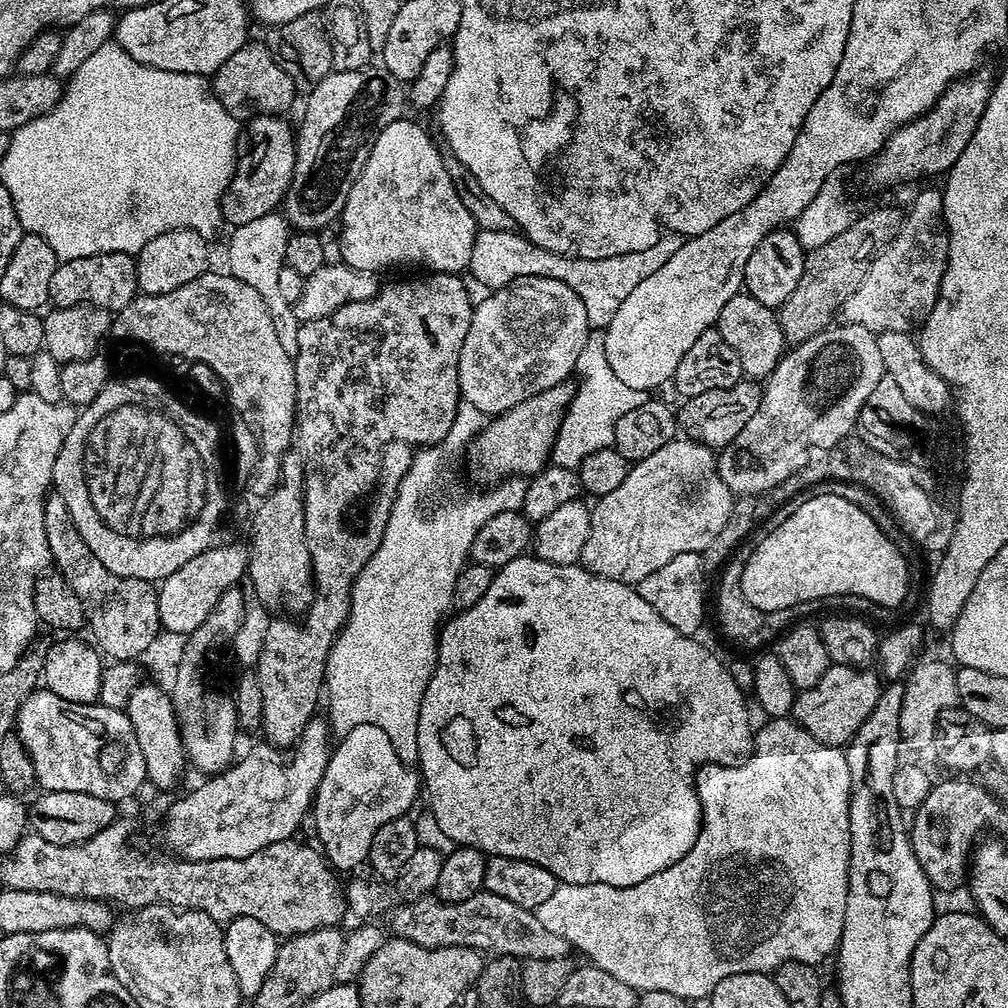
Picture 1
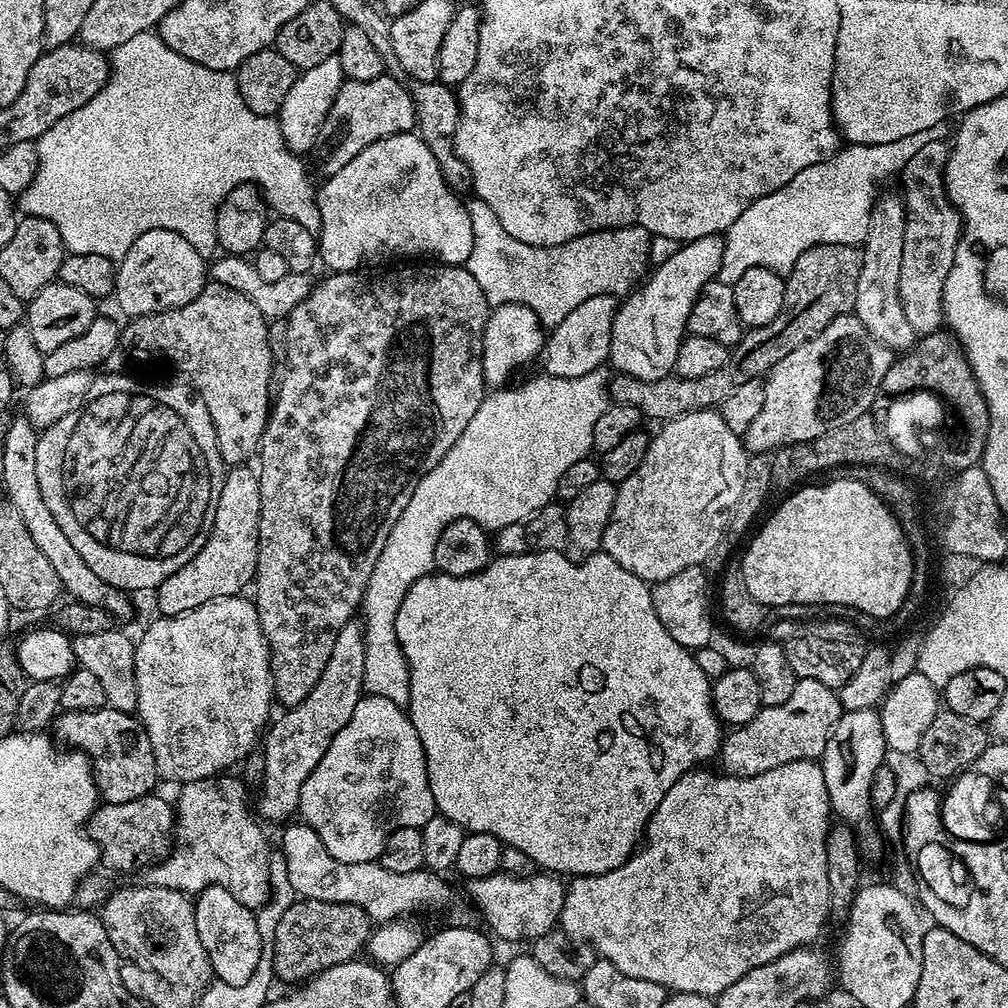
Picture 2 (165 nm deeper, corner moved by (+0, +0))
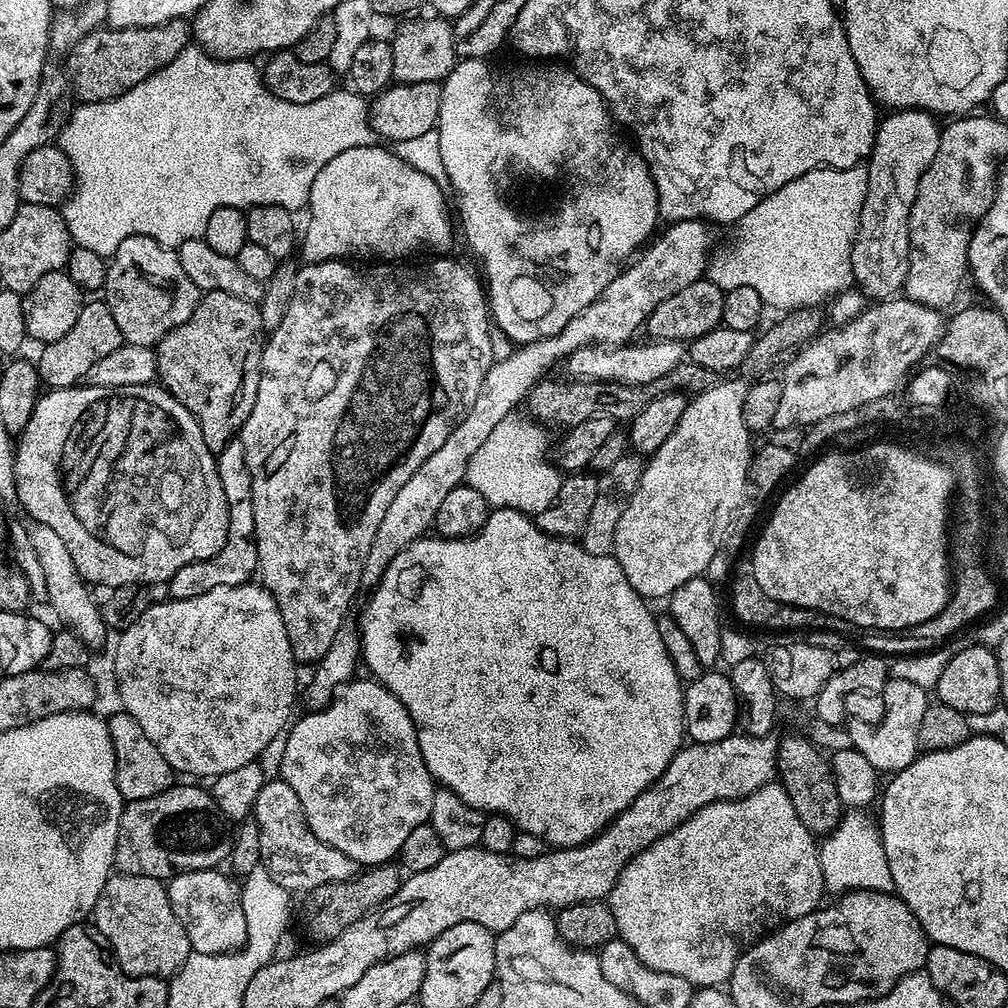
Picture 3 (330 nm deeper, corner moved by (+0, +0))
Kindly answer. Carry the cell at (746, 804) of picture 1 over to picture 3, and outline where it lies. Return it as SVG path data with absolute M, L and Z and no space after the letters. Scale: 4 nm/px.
M773 782L754 790L754 794L749 796L737 800L715 800L713 804L702 806L702 810L686 818L686 822L678 825L673 832L658 837L649 848L642 850L624 867L618 882L606 897L606 903L612 911L619 939L626 941L638 954L638 958L646 962L646 966L650 966L652 970L662 970L666 974L678 974L678 978L686 978L686 982L690 982L697 989L702 989L727 985L734 966L745 948L749 948L768 933L776 931L781 924L816 911L821 907L823 900L820 899L823 896L826 896L826 889L822 878L817 837L806 826L802 826L798 810L794 810L794 802L790 802L790 794L786 794L786 790L779 782Z

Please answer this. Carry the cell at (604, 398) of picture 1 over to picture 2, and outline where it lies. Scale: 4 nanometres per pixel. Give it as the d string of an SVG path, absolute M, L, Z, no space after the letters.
M597 370L576 378L539 374L518 388L506 386L501 390L489 391L478 410L474 410L474 418L470 418L458 442L454 442L454 446L446 450L442 462L438 462L438 466L434 466L434 470L427 472L418 486L414 486L414 494L410 494L406 510L402 510L398 522L394 522L386 538L386 546L382 554L378 554L378 562L374 562L374 574L370 574L370 582L364 591L365 693L390 698L390 702L401 706L407 705L410 698L410 670L400 649L394 622L398 606L402 606L402 598L406 598L410 586L433 571L435 546L442 530L446 530L446 526L455 520L473 520L486 530L523 524L553 503L562 474L566 474L566 469L574 466L574 462L589 459L592 452L594 422L602 418L610 403L610 376L606 373Z

